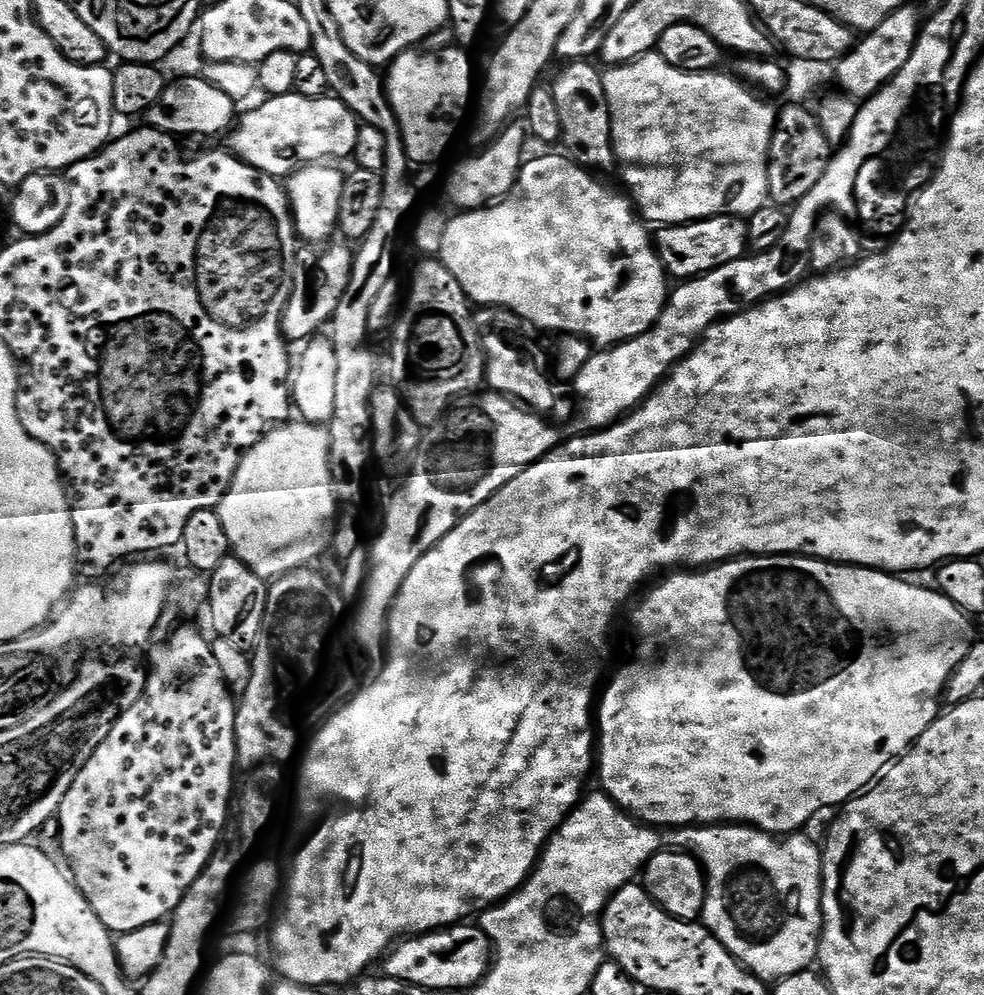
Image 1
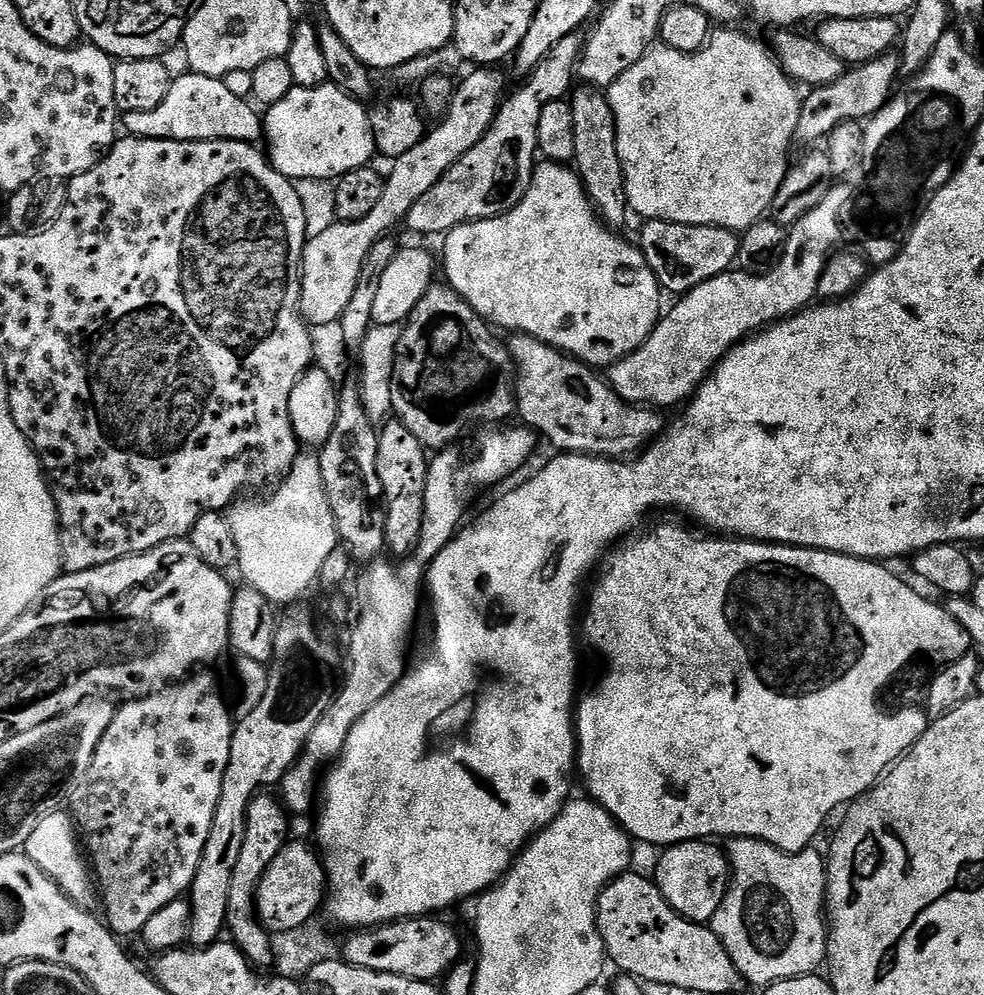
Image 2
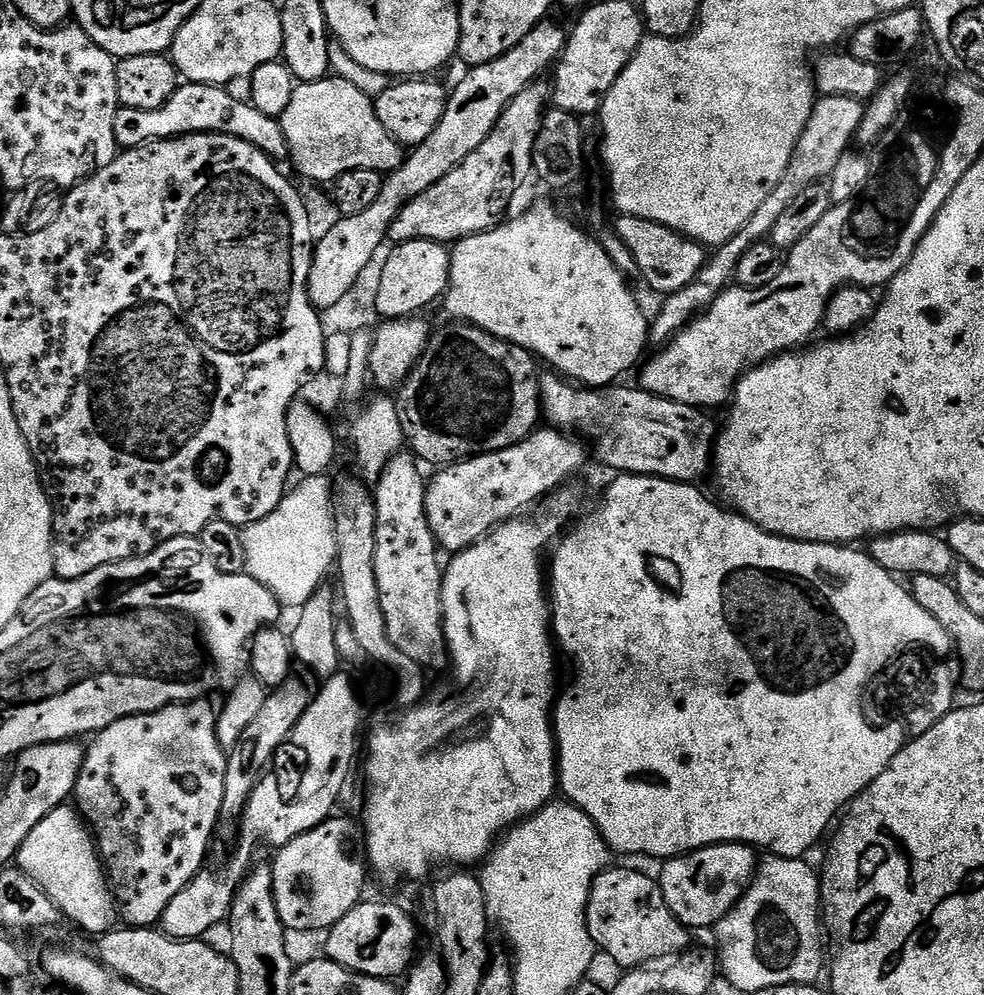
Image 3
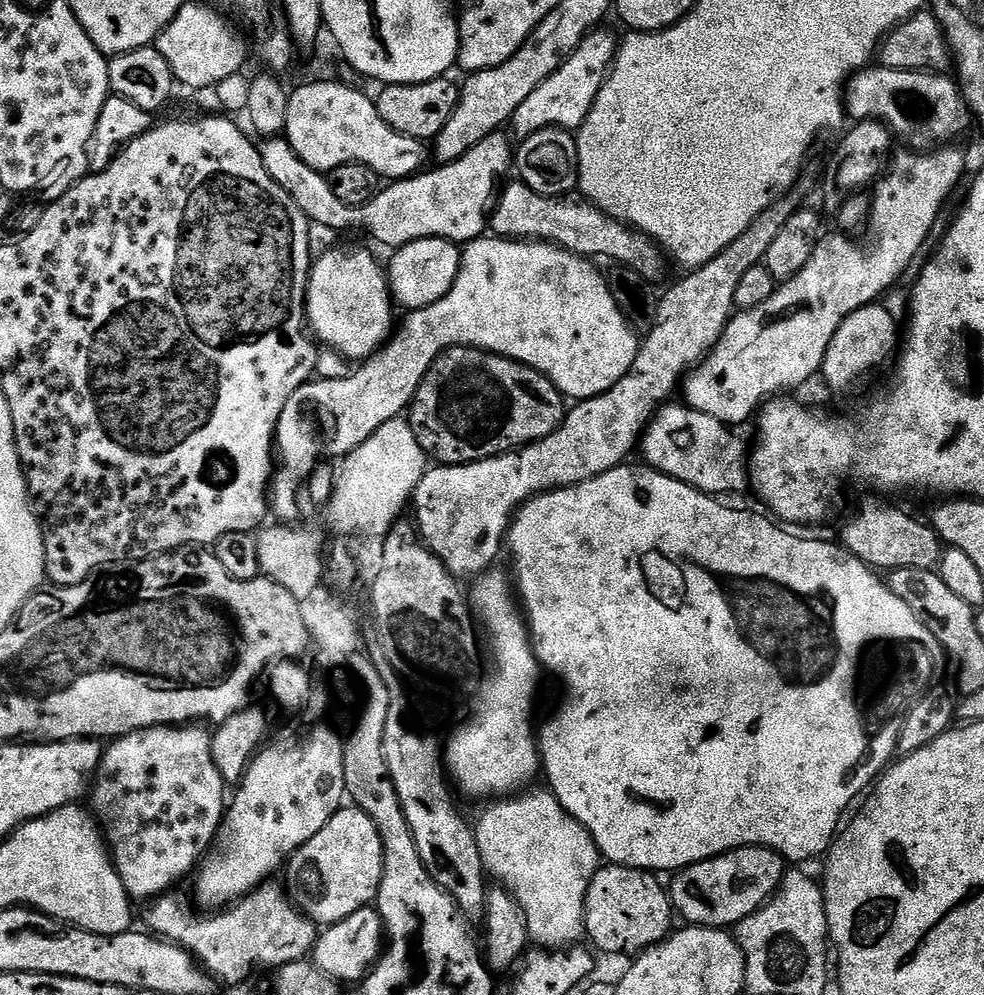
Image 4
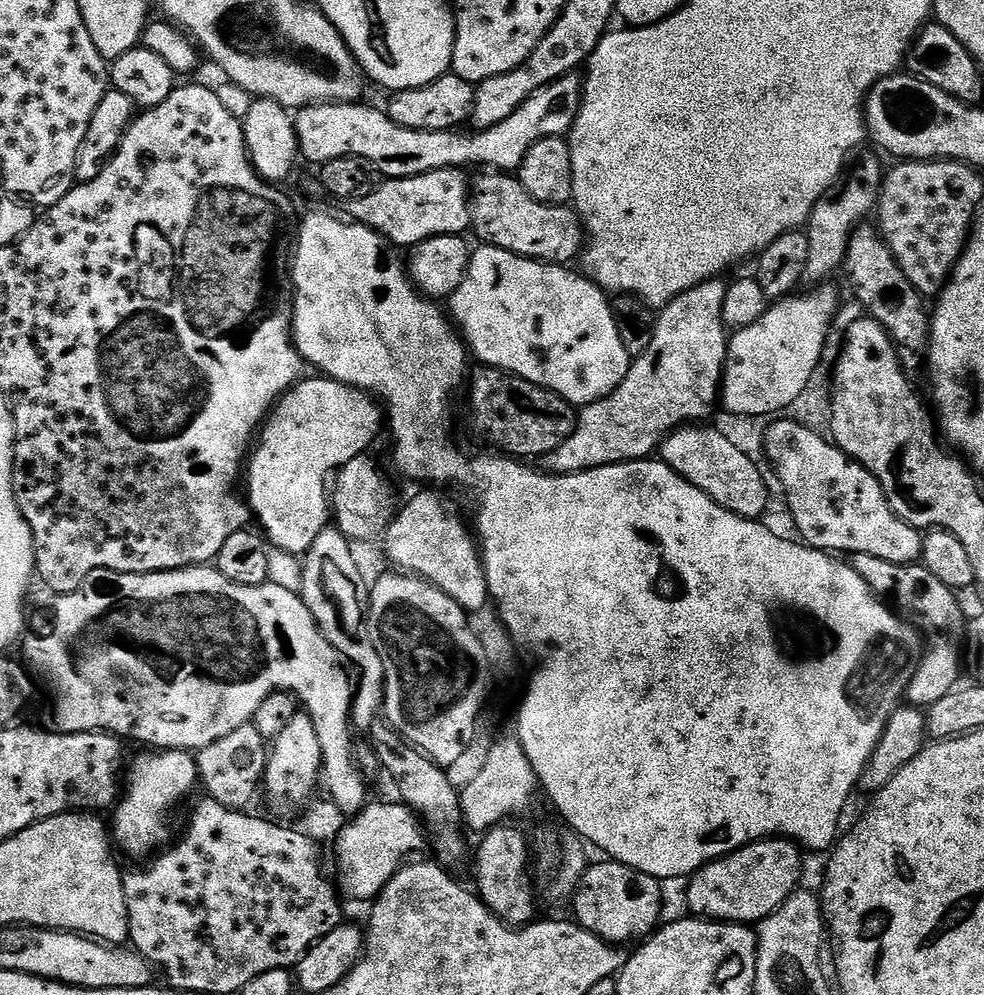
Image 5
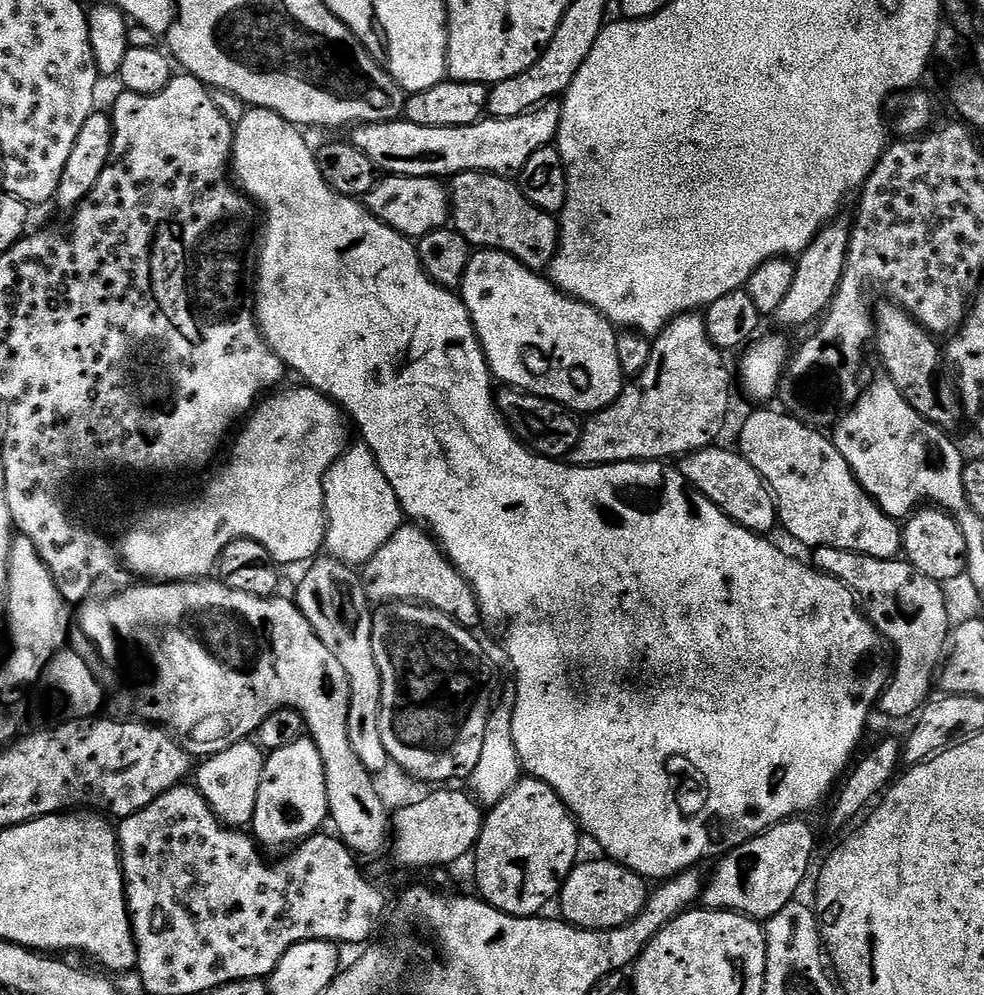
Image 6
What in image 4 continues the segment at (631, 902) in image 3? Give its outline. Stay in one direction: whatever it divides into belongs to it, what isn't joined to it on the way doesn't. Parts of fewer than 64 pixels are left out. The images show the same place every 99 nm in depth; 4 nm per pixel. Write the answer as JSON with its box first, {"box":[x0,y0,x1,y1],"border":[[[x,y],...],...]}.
{"box":[584,866,674,956],"border":[[[601,866],[594,874],[584,899],[584,930],[587,939],[592,939],[593,949],[601,948],[612,956],[620,956],[623,952],[639,954],[646,948],[653,948],[665,936],[673,931],[672,916],[674,909],[669,896],[659,884],[655,875],[642,872],[638,868],[621,868],[619,866]]]}

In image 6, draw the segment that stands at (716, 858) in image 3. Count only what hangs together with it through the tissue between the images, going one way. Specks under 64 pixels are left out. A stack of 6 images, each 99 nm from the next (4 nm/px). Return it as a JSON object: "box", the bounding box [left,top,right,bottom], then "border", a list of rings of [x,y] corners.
{"box":[703,819,816,922],"border":[[[807,819],[783,820],[781,824],[766,829],[759,836],[738,846],[733,852],[725,852],[719,857],[717,864],[720,865],[713,870],[712,877],[707,877],[704,886],[703,907],[708,910],[738,912],[741,916],[751,916],[757,922],[767,922],[774,914],[793,903],[797,899],[796,891],[803,886],[804,879],[808,876],[808,867],[812,864],[812,851],[816,848],[816,836],[804,820]]]}

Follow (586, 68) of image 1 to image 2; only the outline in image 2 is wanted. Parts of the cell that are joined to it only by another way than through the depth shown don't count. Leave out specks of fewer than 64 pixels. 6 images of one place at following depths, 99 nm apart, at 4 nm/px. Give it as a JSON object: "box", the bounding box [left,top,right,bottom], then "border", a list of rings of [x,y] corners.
{"box":[570,86,630,230],"border":[[[580,86],[571,93],[570,105],[574,116],[574,159],[575,171],[580,173],[580,181],[584,183],[584,188],[588,191],[588,201],[596,209],[596,215],[603,220],[609,228],[613,230],[624,230],[630,217],[628,206],[628,195],[624,185],[624,171],[622,162],[618,158],[618,134],[616,133],[616,119],[614,110],[610,106],[607,95],[601,89],[591,86]]]}

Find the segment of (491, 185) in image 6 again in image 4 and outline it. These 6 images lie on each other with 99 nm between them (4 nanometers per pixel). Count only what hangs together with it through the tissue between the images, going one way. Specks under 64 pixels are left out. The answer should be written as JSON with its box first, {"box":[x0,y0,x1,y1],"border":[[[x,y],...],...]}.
{"box":[490,182,666,282],"border":[[[515,182],[499,193],[490,212],[490,228],[505,240],[538,240],[557,244],[576,256],[597,258],[605,256],[608,262],[627,264],[643,280],[655,282],[664,276],[666,253],[650,236],[629,228],[621,220],[608,216],[582,194],[542,196],[521,182]]]}

